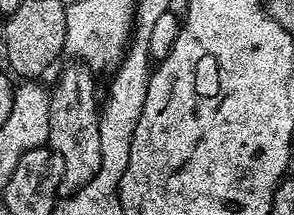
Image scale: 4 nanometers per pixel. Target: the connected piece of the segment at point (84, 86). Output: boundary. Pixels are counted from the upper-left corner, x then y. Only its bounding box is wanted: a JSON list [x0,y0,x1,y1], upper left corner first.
[47,61,102,189]

